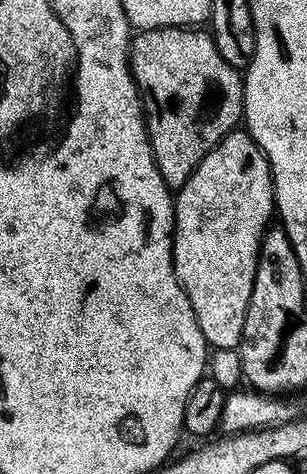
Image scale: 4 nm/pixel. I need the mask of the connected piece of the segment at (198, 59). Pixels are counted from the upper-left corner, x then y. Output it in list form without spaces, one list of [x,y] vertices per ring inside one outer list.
[[[168,25],[162,29],[146,29],[138,32],[136,36],[132,38],[129,46],[129,70],[133,72],[133,78],[137,84],[137,93],[141,96],[141,108],[145,111],[145,129],[149,132],[149,142],[153,148],[153,158],[159,167],[159,175],[163,175],[166,185],[173,191],[180,189],[181,184],[195,171],[195,167],[199,167],[199,163],[202,159],[206,157],[228,133],[234,132],[234,130],[238,128],[245,111],[245,83],[242,74],[238,72],[238,70],[231,68],[223,59],[223,55],[219,55],[217,45],[213,41],[212,36],[210,36],[208,32],[200,33],[201,31],[202,30],[197,27],[182,27],[179,25]]]

